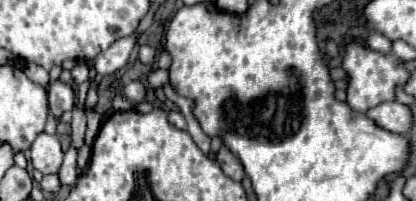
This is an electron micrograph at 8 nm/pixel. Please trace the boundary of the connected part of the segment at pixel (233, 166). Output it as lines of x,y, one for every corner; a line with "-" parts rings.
222,145
222,149
218,151
216,159
218,159
222,171
224,171
228,177
232,177
234,181
242,181
242,177
244,177
244,167
242,167
240,159
238,159
228,147

